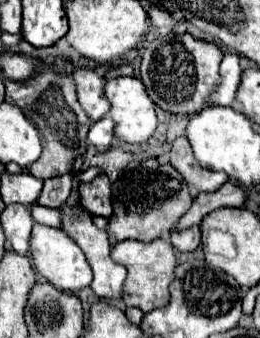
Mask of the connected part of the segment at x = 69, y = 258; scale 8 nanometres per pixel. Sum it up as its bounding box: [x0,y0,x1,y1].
[29,223,91,293]

